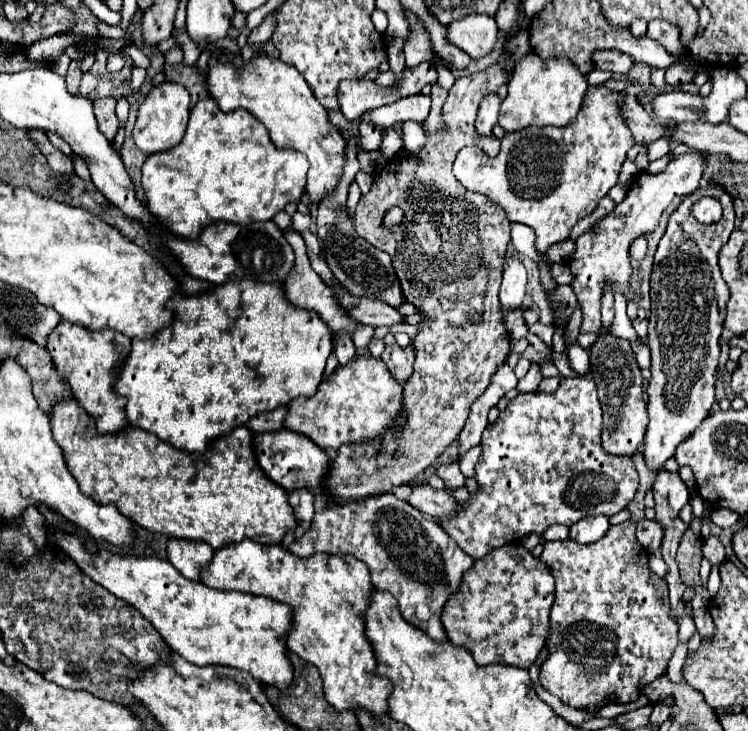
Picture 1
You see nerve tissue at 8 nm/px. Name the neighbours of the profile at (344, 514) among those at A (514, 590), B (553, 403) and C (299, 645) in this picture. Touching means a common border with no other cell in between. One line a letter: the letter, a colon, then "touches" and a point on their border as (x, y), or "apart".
A: touches (449, 599)
B: touches (455, 541)
C: touches (339, 554)

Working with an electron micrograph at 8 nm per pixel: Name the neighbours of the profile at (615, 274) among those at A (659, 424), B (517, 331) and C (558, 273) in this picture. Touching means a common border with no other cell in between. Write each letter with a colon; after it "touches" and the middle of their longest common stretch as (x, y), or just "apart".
A: touches (692, 192)
B: apart
C: touches (570, 272)

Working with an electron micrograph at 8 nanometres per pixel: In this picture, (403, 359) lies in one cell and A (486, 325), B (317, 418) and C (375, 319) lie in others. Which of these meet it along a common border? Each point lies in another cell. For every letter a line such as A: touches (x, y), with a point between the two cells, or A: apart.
A: touches (413, 365)
B: touches (389, 372)
C: apart

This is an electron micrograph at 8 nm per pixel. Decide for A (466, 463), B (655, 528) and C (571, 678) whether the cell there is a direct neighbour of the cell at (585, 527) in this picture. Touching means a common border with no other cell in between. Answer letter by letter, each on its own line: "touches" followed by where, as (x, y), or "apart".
A: apart
B: apart
C: touches (593, 541)

